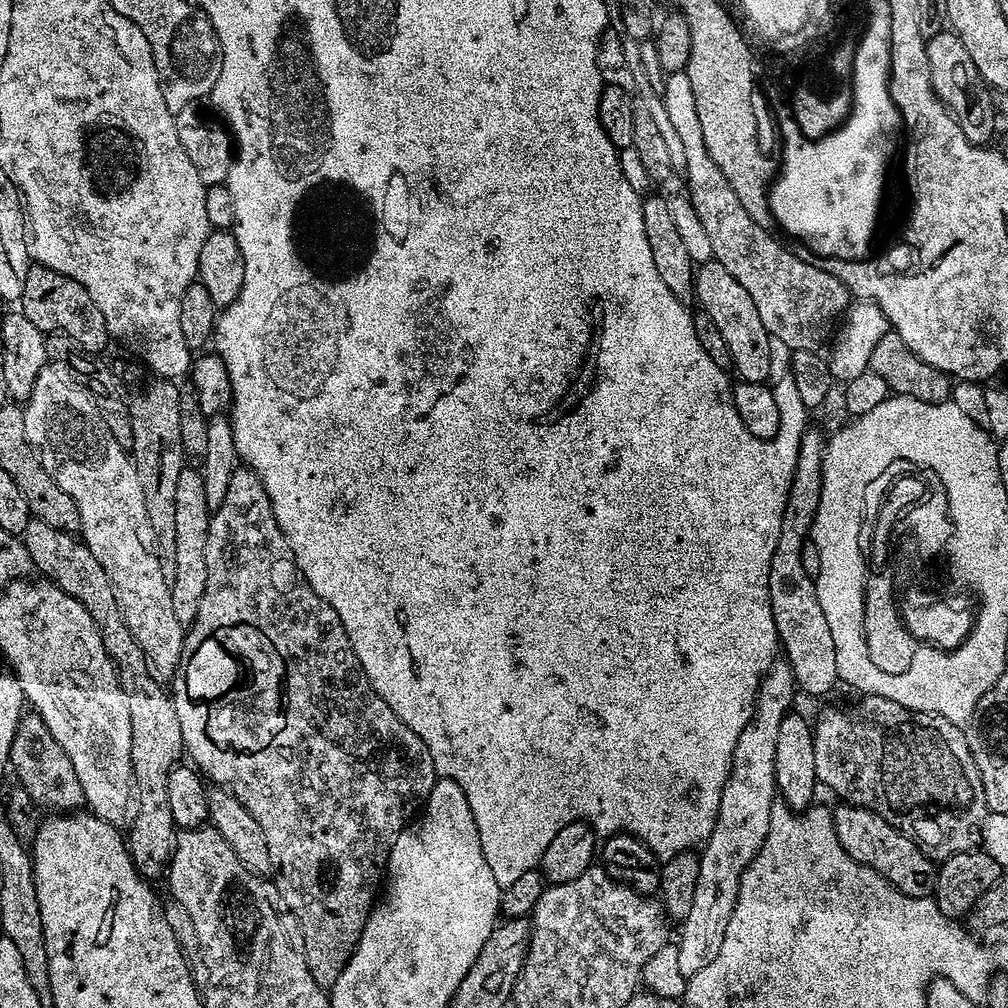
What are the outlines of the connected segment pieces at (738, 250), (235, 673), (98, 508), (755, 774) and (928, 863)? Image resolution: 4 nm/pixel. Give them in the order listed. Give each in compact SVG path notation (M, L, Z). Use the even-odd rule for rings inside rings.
M687 71L671 73L662 85L667 116L670 117L671 125L675 127L679 140L683 143L683 152L686 153L686 164L682 176L688 179L688 196L692 199L692 208L696 211L701 226L704 227L702 236L710 242L713 257L722 266L726 266L730 274L734 274L739 284L746 289L746 294L754 298L754 306L758 309L758 314L762 317L762 326L766 326L769 336L779 343L781 340L786 347L796 352L820 350L824 343L825 345L829 343L833 335L834 325L832 326L831 320L838 319L839 321L849 307L848 287L827 267L819 268L818 265L811 264L810 261L803 260L802 257L795 256L792 252L787 252L767 232L769 229L765 225L754 222L754 218L746 214L742 202L738 202L738 194L730 190L730 182L726 182L722 170L714 166L714 158L710 158L702 142L702 126L698 123L698 109L694 106L694 92L690 90L690 78Z
M237 466L234 468L233 473L230 476L230 484L227 487L225 501L213 511L210 530L208 531L208 537L206 538L206 574L208 575L206 578L206 590L202 594L202 602L198 606L196 620L202 620L202 622L204 622L204 628L208 628L208 626L214 624L214 626L212 626L212 648L222 648L222 650L224 650L224 660L222 660L222 666L224 666L224 681L222 681L222 692L216 694L216 690L214 690L214 694L210 696L210 704L202 702L202 700L198 700L198 698L192 700L192 716L186 714L188 706L184 706L184 704L175 704L176 713L178 714L178 722L182 726L184 747L187 755L189 757L192 755L193 761L191 760L191 763L195 765L195 767L199 769L209 781L212 779L213 781L211 783L213 785L231 792L234 798L238 798L238 802L242 802L242 806L246 806L246 810L250 810L252 817L258 821L258 826L262 826L262 834L266 834L266 846L270 846L272 872L274 873L274 877L276 876L276 884L274 880L275 895L279 897L282 901L283 907L287 909L287 911L289 908L289 910L296 915L296 924L300 927L301 934L304 935L304 940L302 939L302 947L304 950L304 957L306 958L306 966L310 970L314 982L318 982L318 986L322 989L331 990L334 986L334 982L338 982L338 978L342 974L346 962L352 956L352 951L356 949L356 944L360 940L362 930L368 921L368 915L372 913L372 909L377 903L378 892L376 896L376 887L380 884L380 872L382 876L382 869L388 863L388 856L392 852L392 844L398 838L398 834L401 830L408 827L413 817L421 811L424 801L427 800L429 794L432 792L433 786L436 785L438 779L436 767L430 758L430 750L426 750L426 742L422 742L422 738L418 738L418 734L414 734L414 730L410 730L410 726L406 726L406 722L402 722L402 718L398 718L398 714L394 714L394 710L390 710L390 706L386 706L386 702L382 702L380 695L378 695L378 693L370 686L366 674L360 669L360 663L354 654L354 650L350 646L348 635L342 626L342 622L338 618L338 614L333 608L331 608L331 606L329 606L329 604L322 602L322 598L318 598L318 594L314 594L312 587L304 581L304 576L300 573L300 568L296 565L295 558L292 557L290 546L286 542L286 538L282 534L282 530L274 518L272 503L266 494L264 484L258 476L252 472L251 468L247 466Z
M56 366L44 367L36 376L32 393L22 409L29 446L34 449L46 474L50 474L59 488L74 498L80 519L79 535L90 554L102 562L102 570L106 570L110 578L122 618L138 646L142 646L152 678L162 686L167 685L173 679L171 676L177 675L186 628L178 622L178 614L174 614L170 582L162 578L162 566L158 566L154 530L150 530L150 518L146 518L146 502L142 502L142 482L138 482L136 465L132 463L125 445L116 439L116 433L106 426L92 395L74 379L71 371Z
M787 662L773 663L756 695L756 710L742 730L732 755L732 771L720 796L716 825L703 845L700 873L694 890L690 914L682 921L678 939L678 970L685 978L704 972L730 932L732 911L740 897L740 876L760 852L772 825L772 805L778 791L775 778L775 747L778 728L785 715L793 711L792 699L798 696L792 667Z
M840 807L844 808L834 812L838 842L853 858L873 868L902 894L931 897L935 893L938 864L921 845L868 808Z

